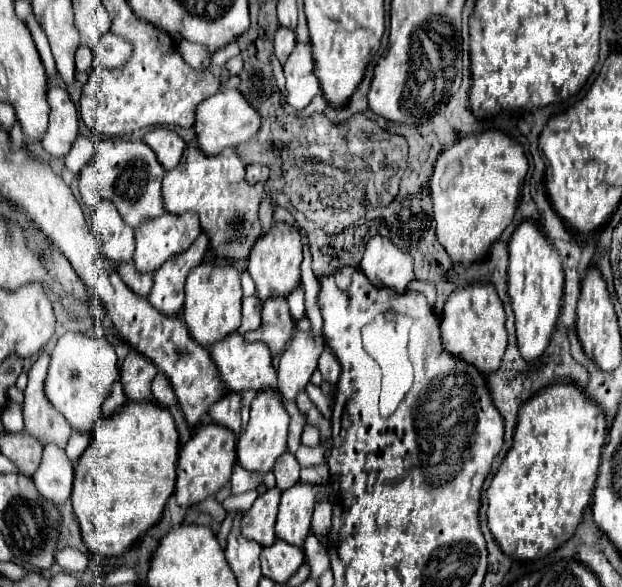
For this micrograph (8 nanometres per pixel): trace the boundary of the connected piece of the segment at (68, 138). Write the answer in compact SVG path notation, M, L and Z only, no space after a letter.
M59 86L49 88L47 98L51 114L49 114L49 128L41 144L51 156L63 158L67 156L67 152L71 150L78 137L77 109L65 88Z

